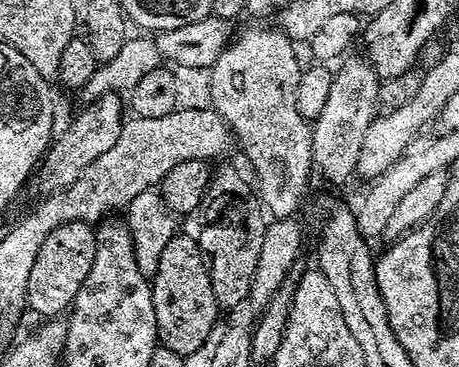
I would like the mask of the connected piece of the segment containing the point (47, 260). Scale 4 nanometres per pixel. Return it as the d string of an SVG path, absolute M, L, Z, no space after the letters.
M75 220L53 230L50 238L42 242L38 258L34 258L28 279L27 307L33 308L40 318L56 318L67 313L76 301L78 290L82 290L82 282L86 282L86 274L90 274L90 266L94 266L95 249L96 228L93 225Z

